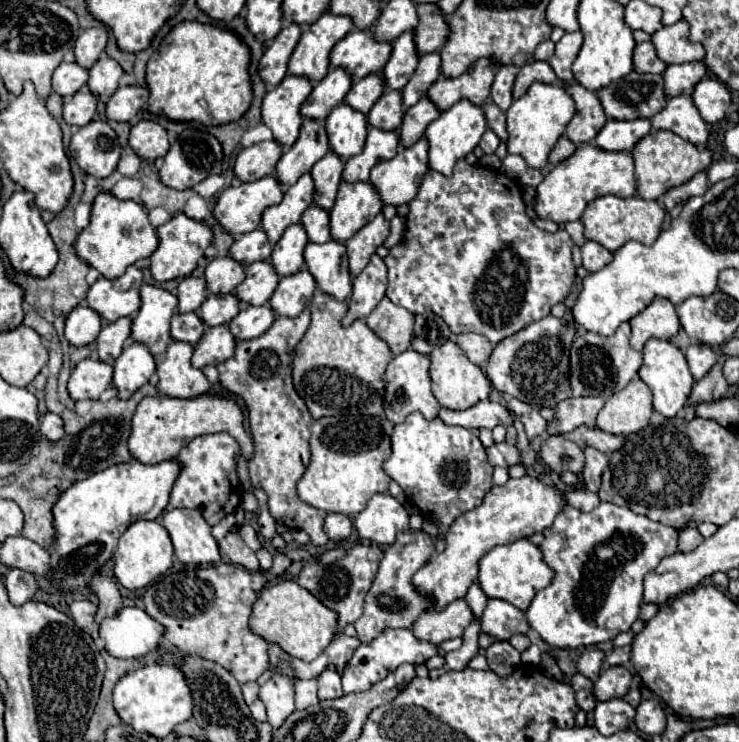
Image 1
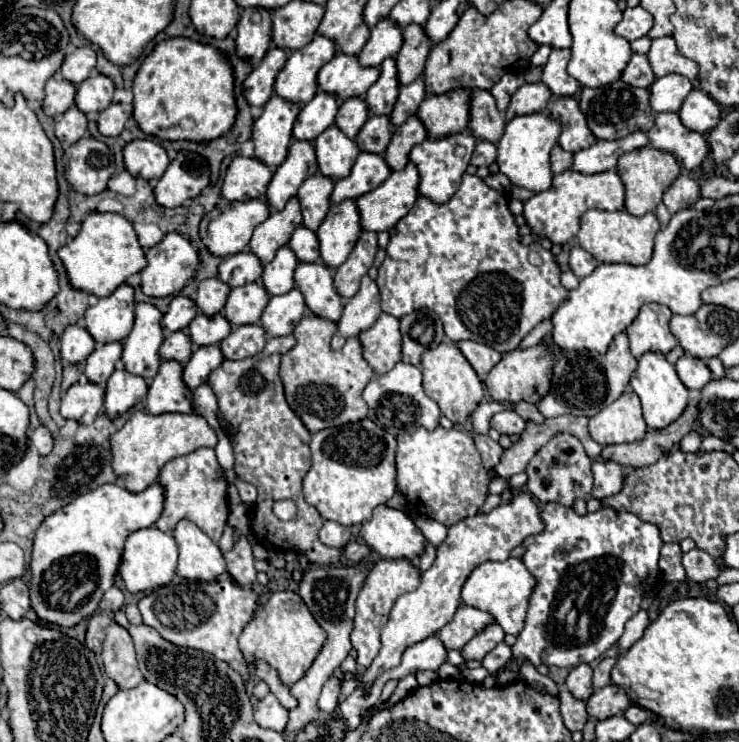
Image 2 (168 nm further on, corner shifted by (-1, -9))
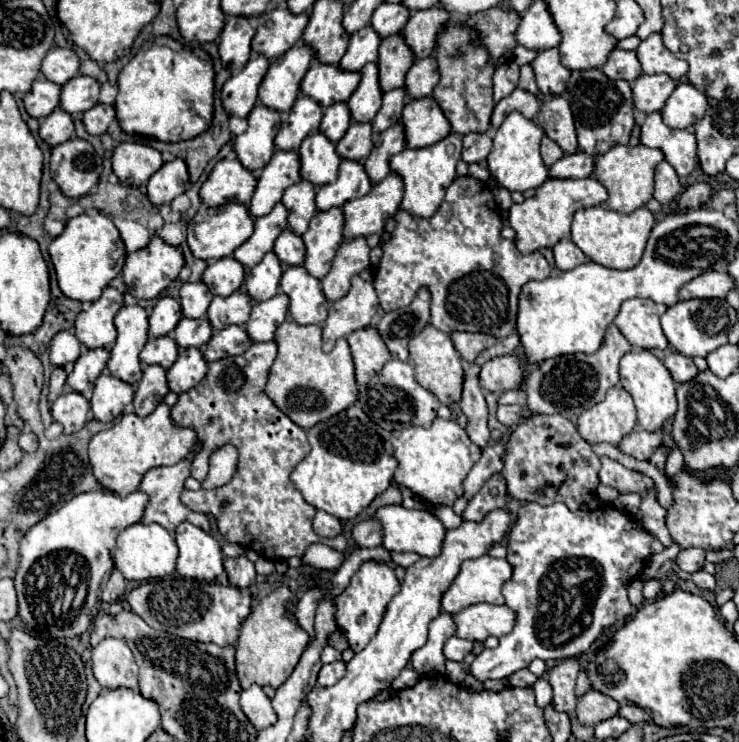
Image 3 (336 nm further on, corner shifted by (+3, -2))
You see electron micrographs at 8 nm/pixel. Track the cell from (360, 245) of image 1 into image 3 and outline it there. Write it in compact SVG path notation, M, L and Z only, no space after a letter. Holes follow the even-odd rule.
M364 236L342 242L342 246L336 252L330 272L322 278L322 292L326 294L326 298L330 302L346 296L346 292L350 288L350 278L370 266L368 252L370 252L370 248L368 248Z

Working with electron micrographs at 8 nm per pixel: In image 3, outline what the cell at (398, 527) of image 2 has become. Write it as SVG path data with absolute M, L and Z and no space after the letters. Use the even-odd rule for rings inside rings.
M382 506L382 508L378 508L372 514L372 518L376 522L380 522L380 528L382 528L382 546L388 552L416 552L420 556L436 558L440 554L440 550L442 550L442 540L444 540L446 528L430 512L408 510L404 506Z

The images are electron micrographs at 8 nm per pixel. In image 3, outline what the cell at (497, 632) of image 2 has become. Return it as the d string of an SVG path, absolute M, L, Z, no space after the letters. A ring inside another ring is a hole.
M452 636L446 646L444 646L444 654L448 660L456 660L456 662L462 662L466 658L466 654L472 652L472 640L464 640L464 638L456 638Z

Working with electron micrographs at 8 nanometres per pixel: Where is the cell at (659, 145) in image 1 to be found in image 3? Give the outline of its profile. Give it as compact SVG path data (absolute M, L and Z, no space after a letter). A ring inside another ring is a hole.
M644 144L638 146L616 146L606 154L596 158L596 178L608 188L608 206L616 212L630 214L636 208L644 206L654 194L654 170L664 160L664 154L656 148L648 148Z

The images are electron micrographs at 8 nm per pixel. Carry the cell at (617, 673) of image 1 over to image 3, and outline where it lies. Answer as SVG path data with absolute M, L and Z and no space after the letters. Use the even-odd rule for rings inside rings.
M588 690L584 696L578 698L578 720L584 726L594 726L606 718L612 718L618 714L620 704L616 700L612 700L610 696L604 696L602 692L596 690Z

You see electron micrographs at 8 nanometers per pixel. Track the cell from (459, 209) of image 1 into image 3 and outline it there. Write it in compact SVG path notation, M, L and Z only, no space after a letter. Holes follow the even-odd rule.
M460 176L450 184L442 206L434 216L422 218L398 210L394 220L396 228L390 234L390 238L382 242L384 254L378 272L374 276L374 288L380 298L380 306L384 312L408 306L414 300L418 288L428 286L432 294L430 322L434 328L446 334L460 330L460 332L484 332L496 336L498 340L510 336L512 332L516 332L516 296L520 296L520 288L524 288L528 280L546 280L552 274L548 260L538 250L522 254L516 248L514 240L502 238L500 232L504 224L498 214L492 190L484 182L472 176Z

